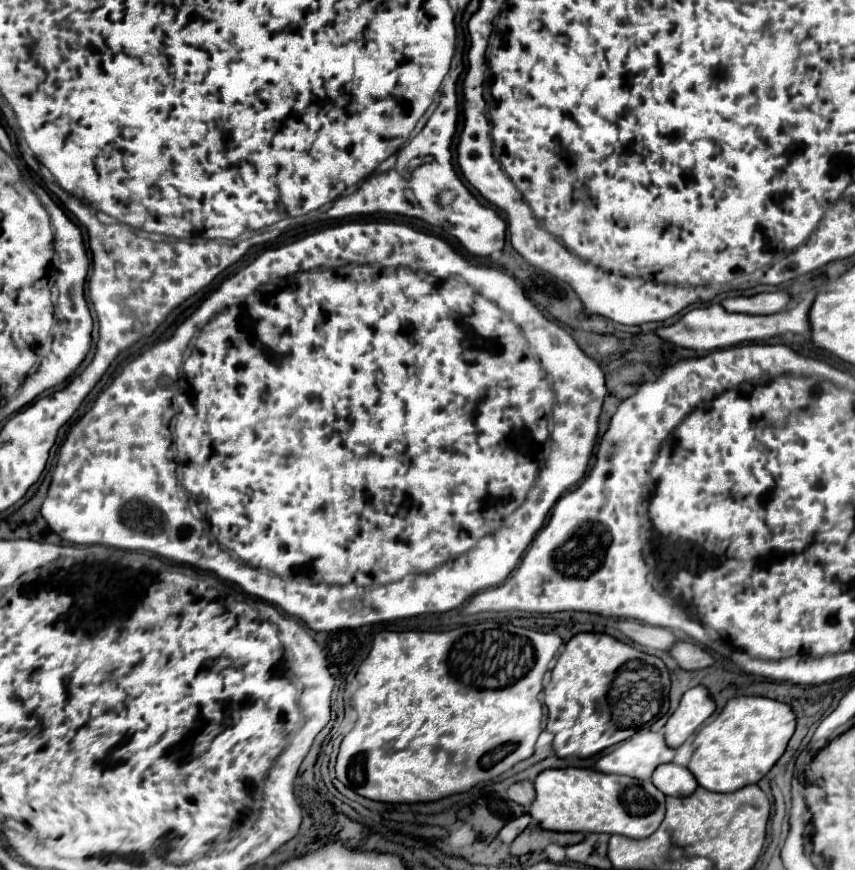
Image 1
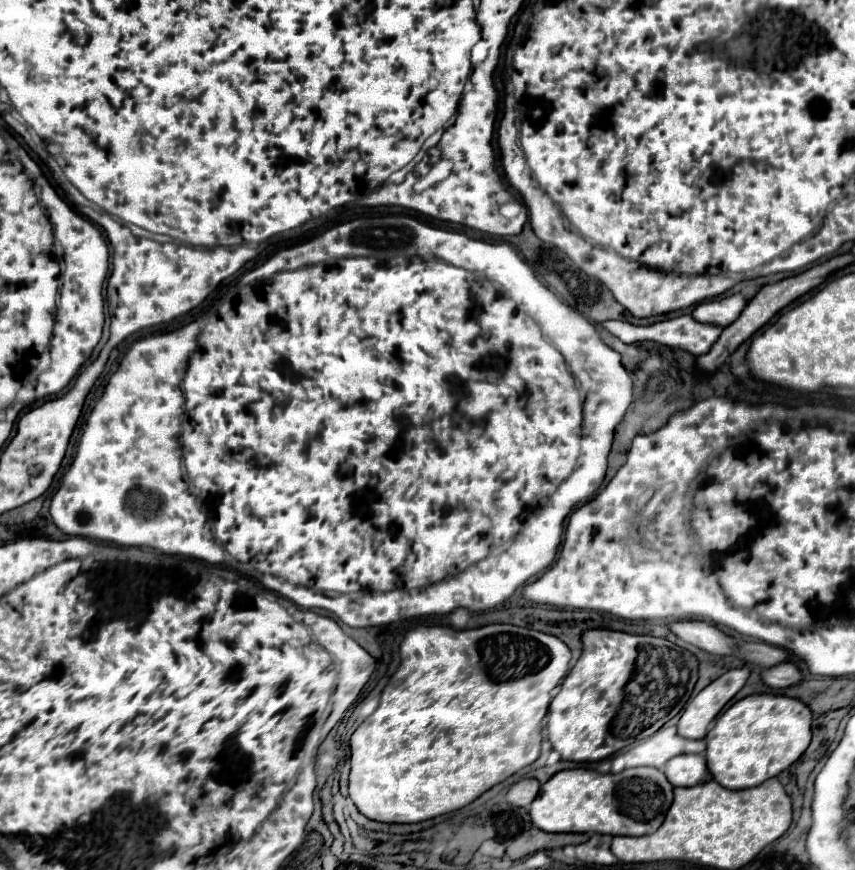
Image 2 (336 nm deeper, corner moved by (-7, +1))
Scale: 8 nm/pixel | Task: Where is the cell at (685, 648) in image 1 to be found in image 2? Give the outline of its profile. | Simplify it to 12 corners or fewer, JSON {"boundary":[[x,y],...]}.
{"boundary":[[796,663],[776,665],[762,673],[774,689],[798,685],[802,671]]}

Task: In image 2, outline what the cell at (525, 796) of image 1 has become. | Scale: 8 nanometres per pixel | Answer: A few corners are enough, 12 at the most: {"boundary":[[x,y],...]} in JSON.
{"boundary":[[522,779],[506,793],[506,801],[528,807],[540,791],[540,781]]}

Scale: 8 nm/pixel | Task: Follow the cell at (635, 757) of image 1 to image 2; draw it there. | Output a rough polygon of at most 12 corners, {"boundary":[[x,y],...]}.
{"boundary":[[676,725],[637,739],[612,756],[612,773],[662,769],[682,753],[704,753],[704,739],[684,739]]}

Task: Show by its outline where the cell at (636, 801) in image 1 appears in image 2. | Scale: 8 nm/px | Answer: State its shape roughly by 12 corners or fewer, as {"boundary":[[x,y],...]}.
{"boundary":[[654,767],[556,773],[530,805],[548,833],[650,835],[674,787]]}

